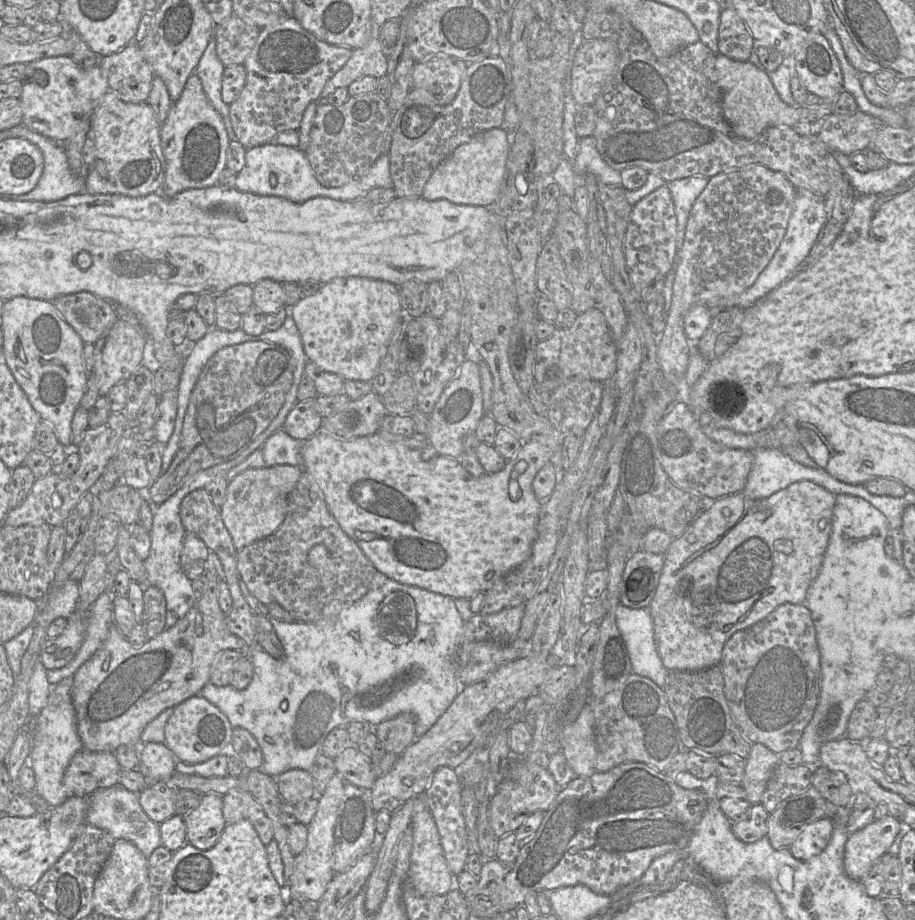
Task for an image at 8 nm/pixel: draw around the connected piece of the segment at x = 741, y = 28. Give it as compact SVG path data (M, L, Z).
M723 5L718 29L718 52L735 61L748 61L754 46L743 19L730 6Z

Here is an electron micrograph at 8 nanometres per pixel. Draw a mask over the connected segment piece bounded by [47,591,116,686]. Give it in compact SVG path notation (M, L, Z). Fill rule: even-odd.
M103 592L85 615L85 632L81 647L74 658L64 667L47 670L47 680L51 686L61 680L73 677L76 671L100 648L105 641L113 618L114 593Z

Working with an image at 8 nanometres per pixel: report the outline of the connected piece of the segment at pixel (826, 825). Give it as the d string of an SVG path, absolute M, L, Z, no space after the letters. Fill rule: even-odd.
M822 818L809 824L789 847L790 853L801 861L819 855L828 845L833 827L834 822L830 818Z

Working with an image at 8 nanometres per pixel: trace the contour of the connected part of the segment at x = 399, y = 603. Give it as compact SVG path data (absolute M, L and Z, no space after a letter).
M376 570L369 591L349 608L339 615L317 622L282 622L269 616L269 621L283 646L284 654L280 659L272 657L261 647L250 648L250 658L254 667L253 677L243 690L237 690L231 685L215 686L207 683L198 695L206 698L226 715L233 728L240 727L248 730L260 745L264 761L260 769L275 778L290 769L310 771L316 757L321 753L321 746L327 735L336 727L348 727L352 722L368 722L377 726L381 722L402 713L412 713L416 719L415 738L423 736L446 712L458 695L461 684L457 678L455 667L456 651L463 642L464 620L457 610L454 599L416 586L399 583Z

